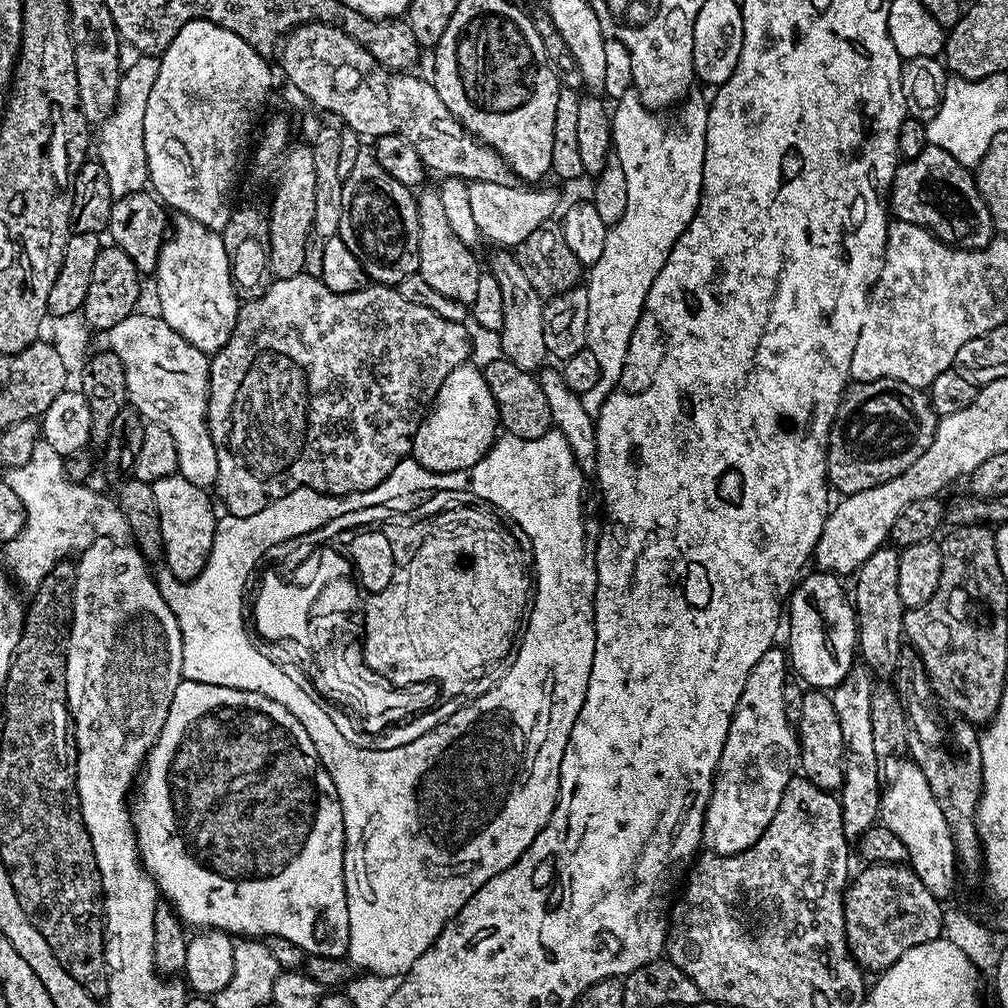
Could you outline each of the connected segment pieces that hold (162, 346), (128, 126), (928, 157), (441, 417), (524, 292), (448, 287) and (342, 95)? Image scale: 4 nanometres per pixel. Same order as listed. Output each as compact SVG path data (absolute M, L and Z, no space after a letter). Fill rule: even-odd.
M133 314L122 318L112 328L107 329L107 351L113 352L122 363L126 374L126 400L136 409L139 416L145 421L161 424L170 430L174 437L174 446L178 446L179 475L186 478L186 482L194 482L194 486L205 490L211 489L218 478L218 454L212 441L212 431L208 428L208 386L210 383L210 356L209 353L198 350L178 330L174 330L159 314L140 316Z
M139 55L136 60L120 75L119 94L116 109L104 121L99 123L98 138L94 140L94 150L106 176L109 179L110 192L113 199L125 197L143 191L148 179L148 163L146 162L145 131L143 123L146 116L147 99L158 78L160 59L157 56Z
M929 144L922 150L922 154L918 154L918 158L910 158L897 163L890 195L892 195L892 200L890 196L890 212L895 219L914 222L918 226L927 228L946 244L971 250L986 248L994 238L992 215L978 190L975 175L963 164L950 158L946 150L938 150L938 146Z
M472 362L459 364L446 378L446 382L442 382L436 399L432 401L431 409L418 426L412 439L411 459L431 472L463 472L473 468L490 451L498 439L500 427L500 415L490 394L490 386L486 386L484 381L483 371L479 367L475 368Z
M514 258L508 260L496 260L490 265L490 271L494 278L498 278L498 286L502 289L502 326L498 333L503 359L514 362L522 370L535 373L545 367L548 351L546 350L546 338L542 338L542 326L544 325L545 297L530 286L522 266Z
M421 191L416 196L418 210L418 250L420 251L420 270L418 275L426 278L438 294L446 294L446 298L454 298L465 306L471 306L478 291L478 278L482 265L476 261L476 252L467 248L458 234L450 226L446 213L442 207L439 191ZM422 193L422 194L421 194Z
M299 24L283 37L279 49L280 64L284 67L284 80L298 86L302 94L306 94L309 105L313 109L321 108L324 112L333 112L345 120L344 124L361 138L377 138L382 135L400 135L417 151L425 169L441 172L444 178L462 180L465 182L492 182L501 186L512 186L518 177L512 167L504 161L487 144L465 130L456 121L454 114L446 110L446 102L438 98L438 90L431 79L419 80L416 76L408 76L407 71L384 68L361 44L350 34L334 24Z

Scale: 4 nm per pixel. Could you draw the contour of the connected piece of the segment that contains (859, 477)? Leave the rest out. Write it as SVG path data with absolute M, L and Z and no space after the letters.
M875 380L874 382L852 382L845 387L844 395L836 415L832 418L832 429L828 435L828 483L840 494L849 496L870 486L878 486L890 478L898 478L902 470L909 468L930 446L936 433L936 411L928 400L927 391L906 386L897 380Z

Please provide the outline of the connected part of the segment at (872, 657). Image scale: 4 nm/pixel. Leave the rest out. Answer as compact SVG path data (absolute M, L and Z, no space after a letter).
M885 546L880 548L874 554L870 554L870 558L866 558L866 562L862 562L862 566L856 573L854 573L854 580L856 580L856 596L854 595L854 607L856 610L856 630L858 633L858 652L862 657L863 663L867 664L869 669L877 677L880 678L888 678L892 671L896 668L896 663L900 660L900 640L902 644L902 637L904 636L904 614L905 614L905 606L902 602L902 598L898 594L898 582L896 581L896 571L898 570L898 562L900 561L900 552L897 551L895 547Z

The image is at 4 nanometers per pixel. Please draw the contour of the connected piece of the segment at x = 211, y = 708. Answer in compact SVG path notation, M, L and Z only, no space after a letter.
M181 679L178 690L174 690L174 702L170 702L170 714L166 714L166 722L164 723L163 730L160 732L160 739L158 741L159 752L160 757L157 758L156 764L148 762L143 765L143 776L139 781L138 791L134 796L136 843L140 846L140 854L144 867L148 869L148 873L152 876L152 879L156 881L156 887L162 893L163 899L172 905L181 921L188 926L193 924L193 929L196 930L219 930L229 934L241 932L239 935L244 938L263 938L266 935L281 935L283 938L288 938L290 942L294 942L300 946L307 954L313 956L347 957L348 943L350 942L350 914L346 906L346 886L344 885L344 819L342 818L342 806L338 802L338 794L334 790L334 782L330 778L326 766L318 758L318 750L314 750L314 742L310 738L310 734L306 734L302 722L298 722L298 718L294 718L294 714L290 714L290 710L286 710L286 706L278 706L278 702L274 702L257 692L243 692L237 688L214 686L213 684L203 684L202 682Z

